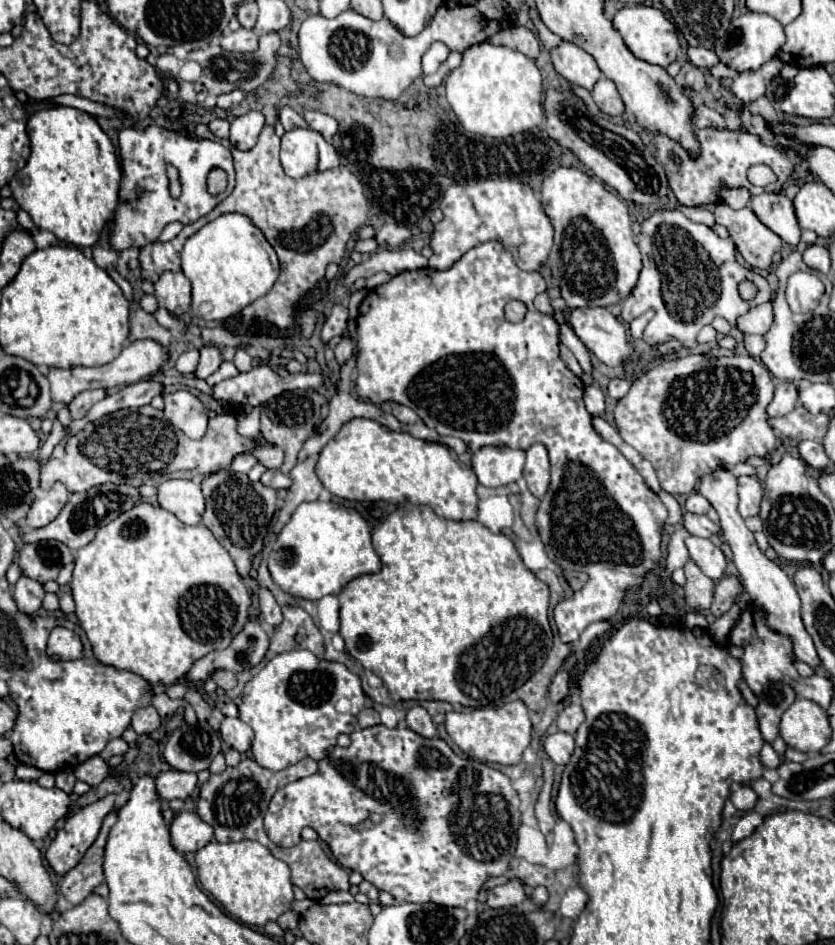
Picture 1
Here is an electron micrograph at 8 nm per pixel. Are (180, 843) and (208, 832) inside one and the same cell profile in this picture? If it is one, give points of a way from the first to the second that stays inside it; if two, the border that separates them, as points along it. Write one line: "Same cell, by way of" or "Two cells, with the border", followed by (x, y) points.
Same cell, by way of (191, 831)

